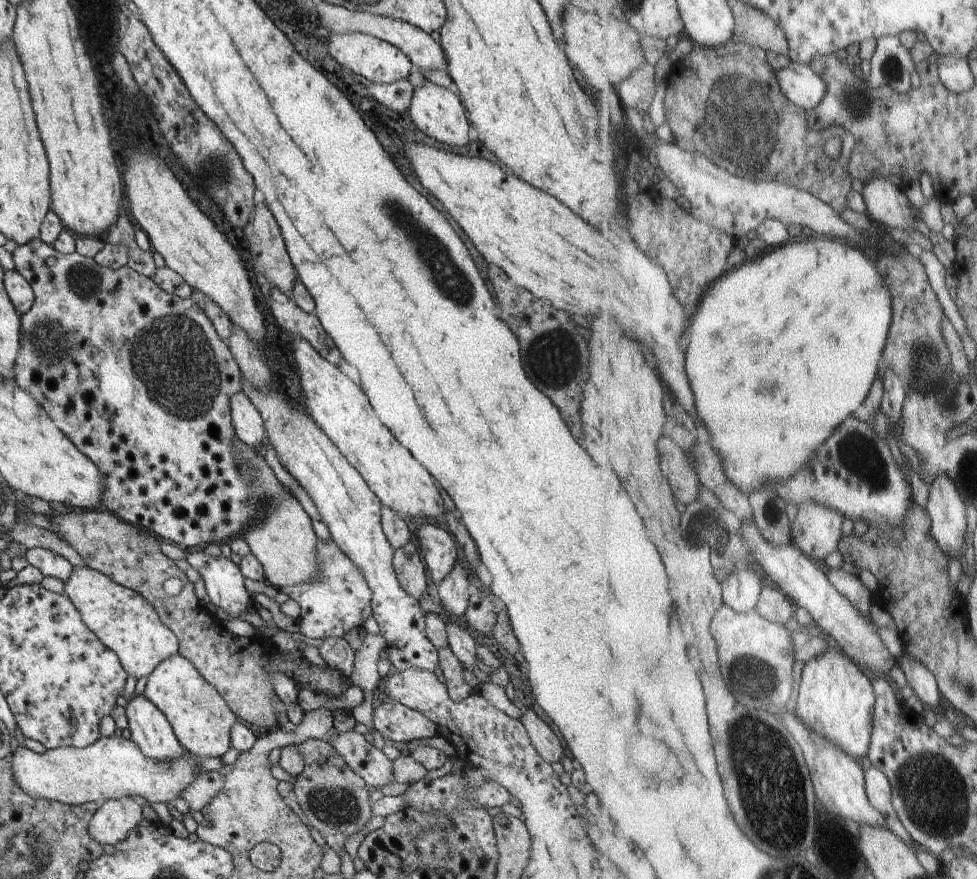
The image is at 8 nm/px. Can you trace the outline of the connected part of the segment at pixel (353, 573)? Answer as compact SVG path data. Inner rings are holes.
M332 538L326 541L318 540L316 562L316 580L310 580L310 584L282 586L279 591L288 594L290 599L300 605L298 624L302 636L316 640L344 639L350 630L362 627L362 624L373 616L372 592L358 566L338 548Z

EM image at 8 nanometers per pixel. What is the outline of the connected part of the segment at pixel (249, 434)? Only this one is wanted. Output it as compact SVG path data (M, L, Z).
M242 391L230 396L230 418L237 438L248 448L263 453L262 440L267 436L264 421L250 398Z

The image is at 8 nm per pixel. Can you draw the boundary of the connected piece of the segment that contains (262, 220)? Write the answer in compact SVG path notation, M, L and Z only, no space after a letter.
M256 204L255 206L253 236L248 241L248 250L250 250L251 259L255 262L256 273L262 274L271 286L278 288L285 295L288 292L293 292L294 282L298 279L296 270L294 270L292 260L290 260L290 256L286 252L280 228L278 228L274 216L270 214L270 210L264 204Z

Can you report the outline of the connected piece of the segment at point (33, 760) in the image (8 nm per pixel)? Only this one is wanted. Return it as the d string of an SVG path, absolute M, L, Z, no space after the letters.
M115 735L100 737L84 748L64 746L47 749L42 754L18 746L12 752L11 763L12 778L26 794L67 805L132 796L140 796L148 803L170 804L203 773L200 759L187 751L178 760L154 760L144 756L134 740Z

